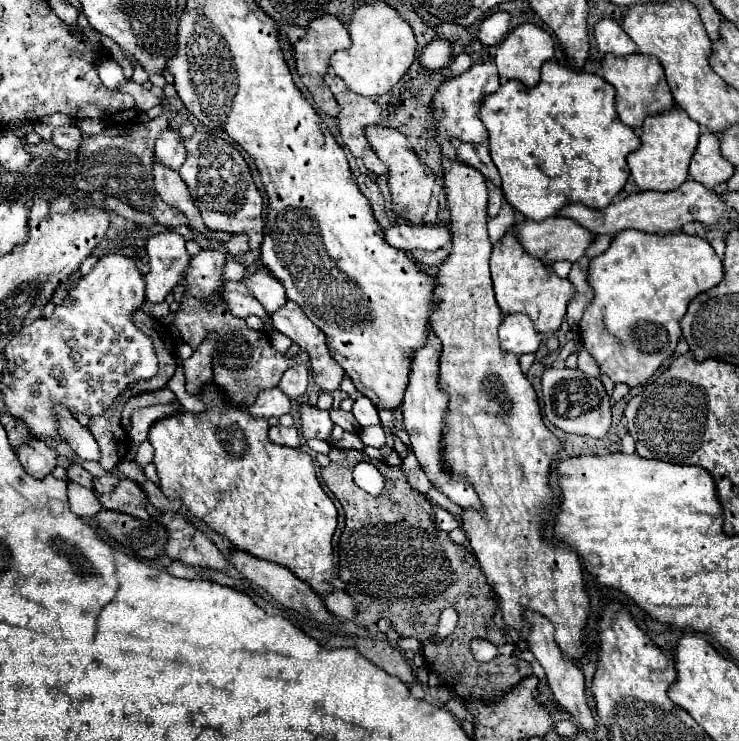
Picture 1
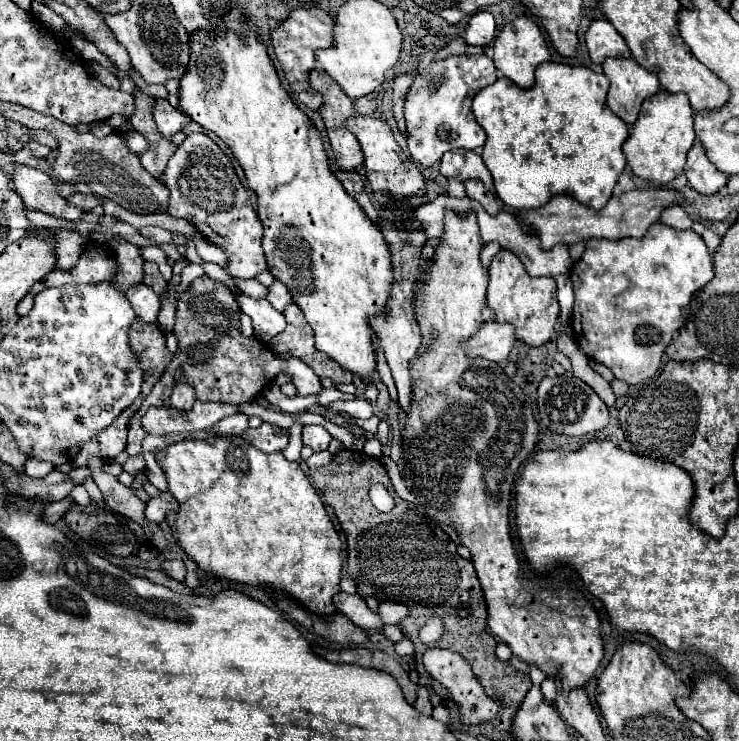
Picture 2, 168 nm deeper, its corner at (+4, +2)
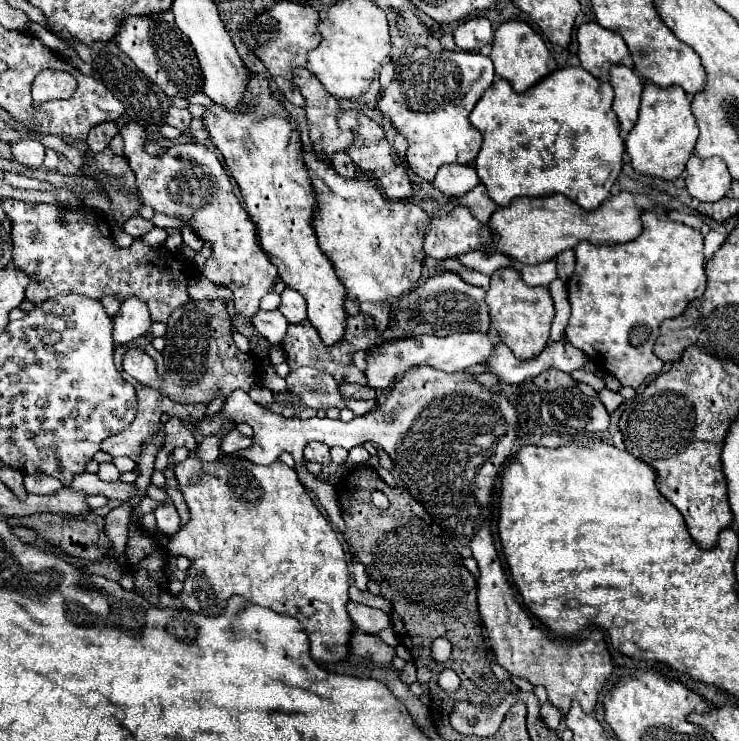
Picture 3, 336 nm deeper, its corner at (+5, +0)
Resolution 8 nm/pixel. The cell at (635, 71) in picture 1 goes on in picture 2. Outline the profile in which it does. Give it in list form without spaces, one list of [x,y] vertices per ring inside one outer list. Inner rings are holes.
[[[606,59],[604,75],[610,79],[608,107],[622,121],[632,125],[640,113],[642,101],[660,91],[660,81],[654,71],[644,69],[634,59]]]

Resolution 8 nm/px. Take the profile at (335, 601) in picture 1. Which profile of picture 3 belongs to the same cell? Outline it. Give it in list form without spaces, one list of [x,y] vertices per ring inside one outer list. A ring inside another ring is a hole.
[[[349,601],[347,609],[349,609],[349,615],[351,615],[353,623],[369,635],[377,635],[379,631],[391,627],[391,617],[381,609],[359,605],[359,603],[353,603],[353,601]]]

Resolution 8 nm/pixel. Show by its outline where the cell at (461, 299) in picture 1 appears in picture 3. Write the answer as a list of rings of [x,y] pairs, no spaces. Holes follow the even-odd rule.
[[[419,365],[413,371],[407,371],[407,375],[403,375],[403,379],[395,383],[395,387],[391,389],[391,393],[387,397],[387,403],[383,403],[377,409],[373,409],[373,411],[369,411],[361,417],[355,417],[353,421],[347,421],[347,423],[341,421],[341,419],[329,419],[329,417],[323,417],[323,419],[313,417],[313,419],[307,419],[307,421],[301,421],[297,417],[283,419],[281,415],[259,407],[241,389],[233,391],[233,395],[227,397],[221,413],[229,415],[237,421],[249,423],[253,427],[255,435],[253,435],[252,446],[238,451],[230,457],[239,457],[239,459],[245,459],[245,461],[255,463],[255,465],[271,465],[279,459],[281,453],[287,451],[287,453],[293,455],[296,469],[301,469],[301,467],[305,467],[303,449],[311,441],[319,441],[319,443],[325,443],[329,447],[341,445],[345,449],[351,449],[355,445],[363,445],[363,443],[371,441],[377,447],[381,447],[383,451],[387,451],[389,457],[393,459],[393,463],[403,465],[403,473],[397,473],[399,483],[415,499],[419,499],[419,503],[423,503],[427,513],[447,533],[451,533],[451,537],[455,541],[459,541],[461,545],[467,545],[473,551],[473,559],[477,561],[479,573],[481,573],[481,577],[479,577],[479,613],[481,613],[483,625],[487,629],[491,649],[497,655],[497,663],[505,671],[509,671],[511,675],[527,679],[531,685],[545,687],[549,703],[555,705],[563,717],[567,715],[573,699],[577,699],[581,703],[585,713],[595,711],[597,697],[599,697],[607,679],[613,673],[613,661],[611,661],[611,655],[607,651],[605,639],[601,641],[601,631],[593,629],[591,635],[587,635],[587,641],[563,639],[563,643],[561,643],[561,639],[551,637],[549,631],[543,629],[543,625],[521,603],[517,603],[515,591],[511,589],[511,585],[505,577],[505,571],[503,571],[501,561],[497,557],[497,549],[493,545],[491,521],[495,519],[495,511],[497,511],[497,497],[495,497],[493,485],[497,481],[499,469],[513,455],[515,429],[519,425],[517,411],[505,399],[505,395],[491,393],[481,383],[477,383],[473,375],[467,375],[467,373],[447,375],[443,371],[435,371],[433,367]]]

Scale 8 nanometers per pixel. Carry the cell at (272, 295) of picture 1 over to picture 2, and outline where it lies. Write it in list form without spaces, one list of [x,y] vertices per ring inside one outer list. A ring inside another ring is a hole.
[[[274,281],[274,283],[268,287],[266,299],[268,299],[278,311],[284,311],[284,307],[292,301],[292,295],[288,293],[288,287],[284,287],[280,281]]]

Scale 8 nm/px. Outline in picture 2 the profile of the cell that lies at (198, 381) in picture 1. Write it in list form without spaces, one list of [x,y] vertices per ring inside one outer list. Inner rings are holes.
[[[190,383],[174,385],[172,395],[170,395],[170,405],[174,405],[176,409],[182,409],[182,411],[188,411],[188,409],[192,409],[194,401],[196,401],[196,391],[192,389]]]

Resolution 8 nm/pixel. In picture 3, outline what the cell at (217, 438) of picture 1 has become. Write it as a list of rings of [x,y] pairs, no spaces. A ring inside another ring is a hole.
[[[185,459],[185,461],[181,461],[181,463],[175,465],[175,477],[179,481],[179,491],[183,493],[185,503],[187,503],[187,507],[191,511],[189,523],[183,529],[179,529],[177,535],[167,545],[167,549],[169,549],[171,555],[185,555],[191,561],[191,567],[187,569],[185,587],[183,587],[183,591],[179,595],[181,601],[183,601],[183,605],[187,609],[195,611],[195,613],[203,613],[207,617],[217,617],[219,613],[223,613],[229,597],[243,595],[249,603],[263,605],[263,607],[269,607],[269,609],[279,611],[283,615],[295,617],[303,625],[303,629],[307,631],[307,635],[309,635],[311,655],[313,655],[313,659],[317,663],[337,663],[337,661],[343,661],[347,657],[347,653],[349,653],[349,635],[353,631],[353,621],[351,621],[351,617],[347,613],[347,601],[349,601],[349,593],[347,593],[347,589],[349,589],[349,567],[347,567],[343,545],[337,539],[337,533],[333,531],[331,523],[321,515],[321,511],[317,509],[317,505],[307,495],[305,487],[297,479],[295,469],[289,469],[281,461],[275,461],[271,467],[257,467],[257,465],[247,463],[243,459],[233,459],[231,461],[231,467],[227,467],[227,465],[219,465],[219,463],[203,463],[199,459]]]

